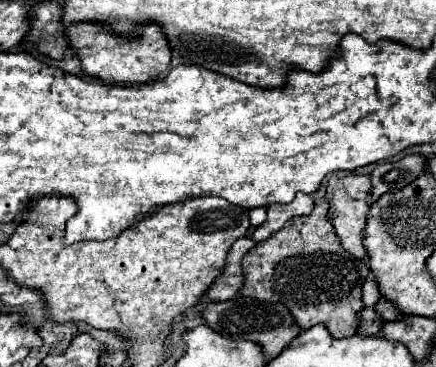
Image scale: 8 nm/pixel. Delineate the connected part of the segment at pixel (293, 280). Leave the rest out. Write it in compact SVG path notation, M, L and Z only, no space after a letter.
M317 199L311 215L293 217L269 239L257 243L243 259L247 281L241 295L261 301L283 301L301 329L325 323L335 339L343 339L357 333L357 313L363 309L361 287L371 269L365 259L351 257L341 247L327 213L329 203Z

